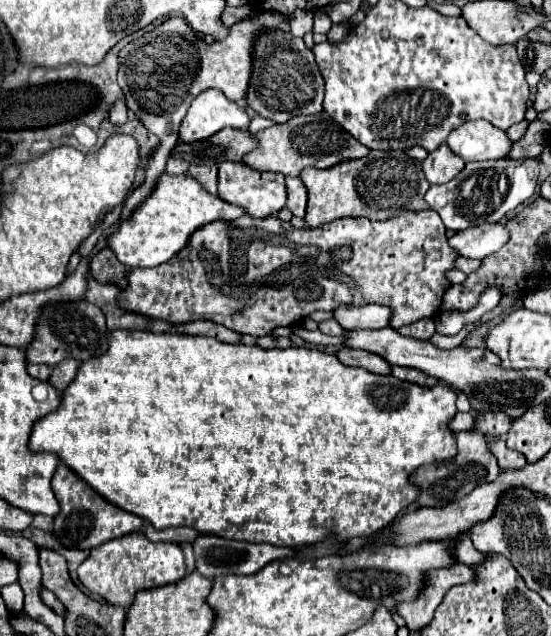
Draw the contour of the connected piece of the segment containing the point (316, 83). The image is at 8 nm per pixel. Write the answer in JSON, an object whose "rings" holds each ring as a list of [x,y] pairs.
{"rings":[[[270,31],[258,37],[254,49],[254,69],[248,87],[248,105],[262,117],[268,117],[276,123],[286,123],[294,115],[312,115],[322,111],[322,93],[324,81],[314,65],[312,51],[304,45],[302,39],[292,37],[290,33]]]}

